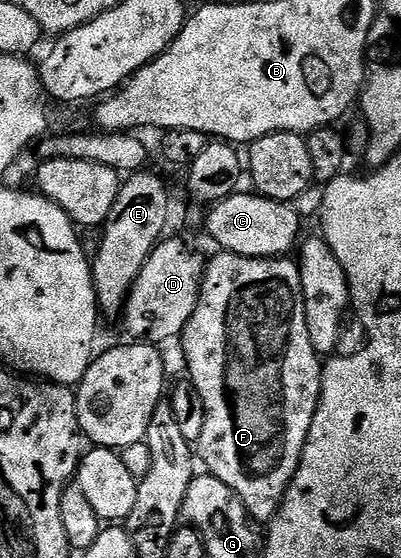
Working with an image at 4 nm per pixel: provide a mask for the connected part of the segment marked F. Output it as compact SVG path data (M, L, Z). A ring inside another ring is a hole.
M216 252L213 258L207 259L204 267L204 279L200 285L200 299L194 308L194 316L186 324L182 335L184 342L184 358L188 361L187 377L198 388L198 396L202 396L202 404L206 408L206 424L202 424L202 436L198 443L198 458L204 461L203 469L222 480L239 496L253 523L271 523L284 503L284 493L288 490L296 469L300 466L300 457L306 444L306 436L310 432L310 424L314 420L314 412L320 403L320 375L322 358L317 354L314 344L310 344L310 328L306 324L306 308L302 296L299 265L291 257L279 258L247 258L227 252Z

